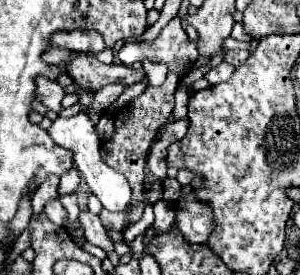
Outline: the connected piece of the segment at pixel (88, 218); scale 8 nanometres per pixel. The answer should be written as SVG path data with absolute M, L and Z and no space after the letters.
M80 211L80 223L82 223L82 229L84 229L84 237L92 243L92 245L98 245L102 247L104 251L112 251L114 249L114 243L110 241L108 233L104 231L98 215L90 213L90 211Z

